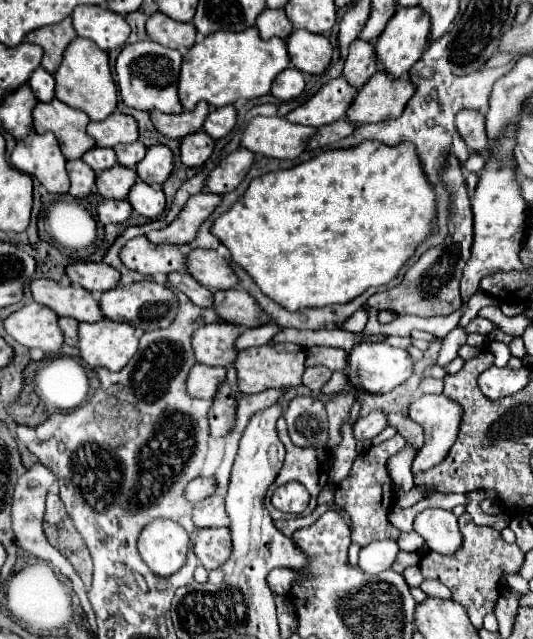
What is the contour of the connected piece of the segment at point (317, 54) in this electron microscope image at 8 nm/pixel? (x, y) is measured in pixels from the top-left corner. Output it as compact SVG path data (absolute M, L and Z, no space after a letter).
M295 30L287 38L287 52L291 64L307 74L321 74L331 62L331 44L323 34Z

